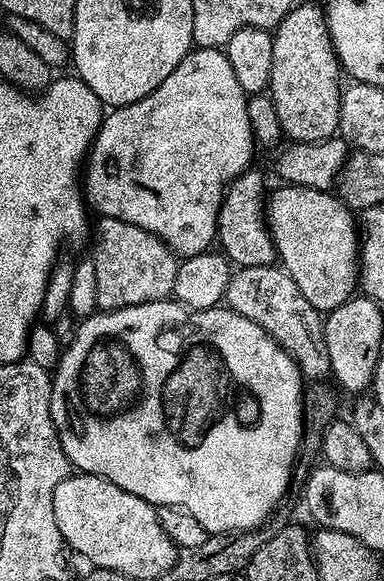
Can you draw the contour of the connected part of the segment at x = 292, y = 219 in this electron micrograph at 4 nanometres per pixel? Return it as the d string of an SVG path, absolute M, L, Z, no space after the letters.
M282 184L281 189L272 190L271 196L267 201L267 224L269 226L269 234L273 236L273 244L275 246L276 256L279 258L279 264L291 275L291 279L295 279L295 284L299 286L299 291L303 291L303 295L307 298L307 303L311 303L311 307L315 307L318 313L327 315L335 307L339 307L344 301L354 296L355 290L359 285L359 221L355 216L354 210L341 201L340 197L332 192L324 189L312 189L311 187L303 187L302 185L286 185Z

